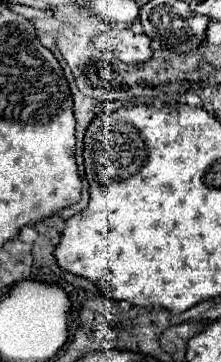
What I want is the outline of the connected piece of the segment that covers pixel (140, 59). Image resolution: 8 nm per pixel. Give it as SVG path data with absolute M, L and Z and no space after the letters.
M119 30L111 38L107 34L93 38L93 44L99 50L109 50L125 64L143 64L151 58L149 36L135 34L133 30Z

